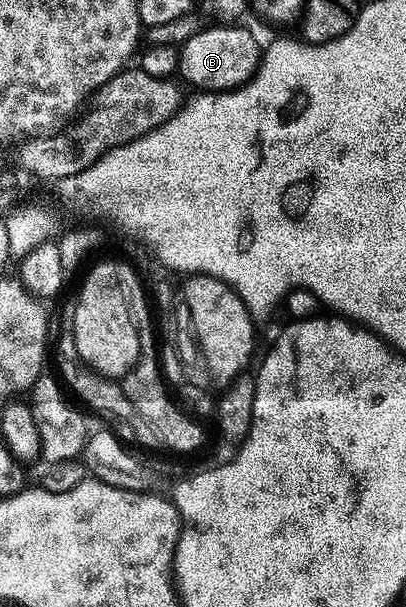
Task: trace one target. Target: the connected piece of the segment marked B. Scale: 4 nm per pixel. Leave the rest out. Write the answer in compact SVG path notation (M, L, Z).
M244 25L210 26L196 31L186 43L180 44L180 74L185 74L186 81L194 83L197 89L204 89L209 93L214 91L232 91L235 87L242 87L257 72L257 67L261 63L262 44L260 42L257 44L256 37L247 28L243 27Z

